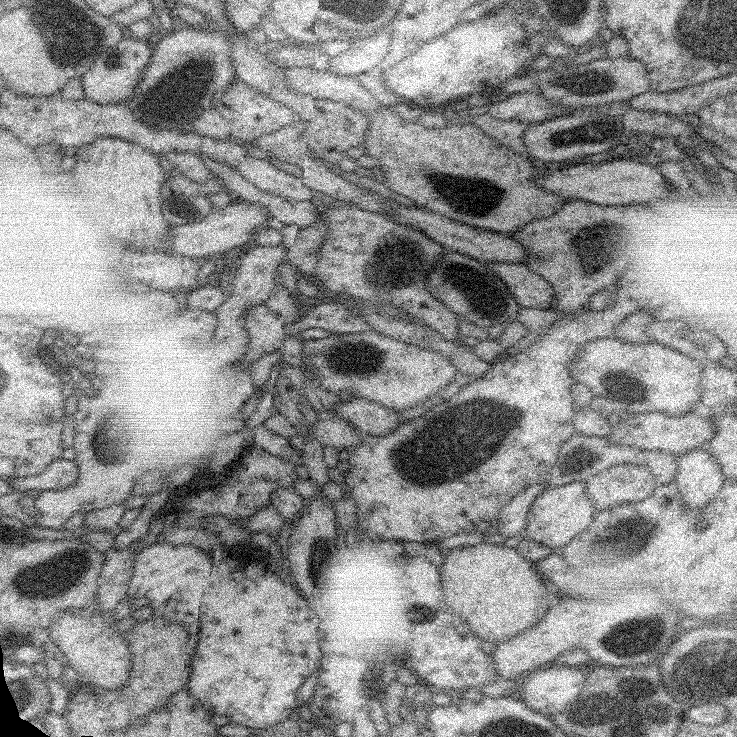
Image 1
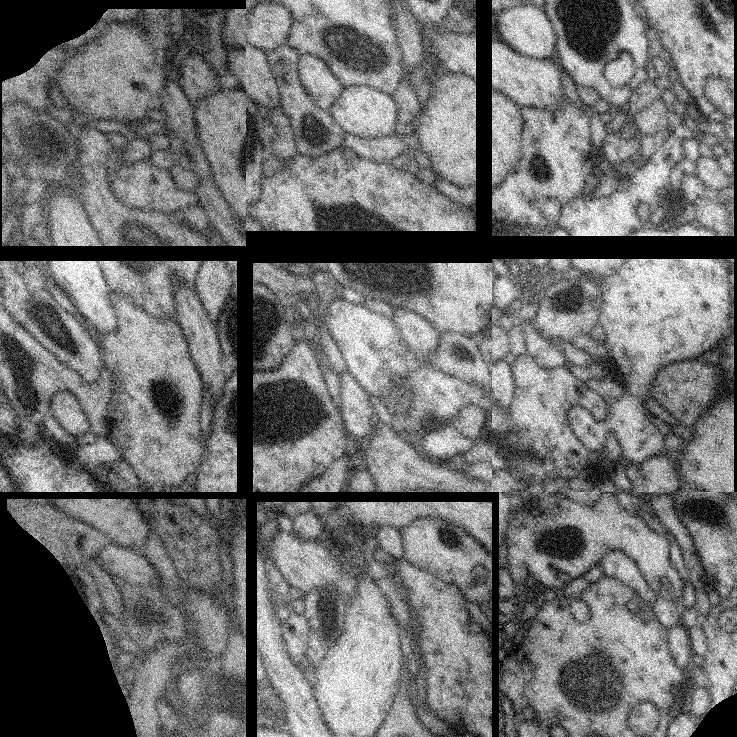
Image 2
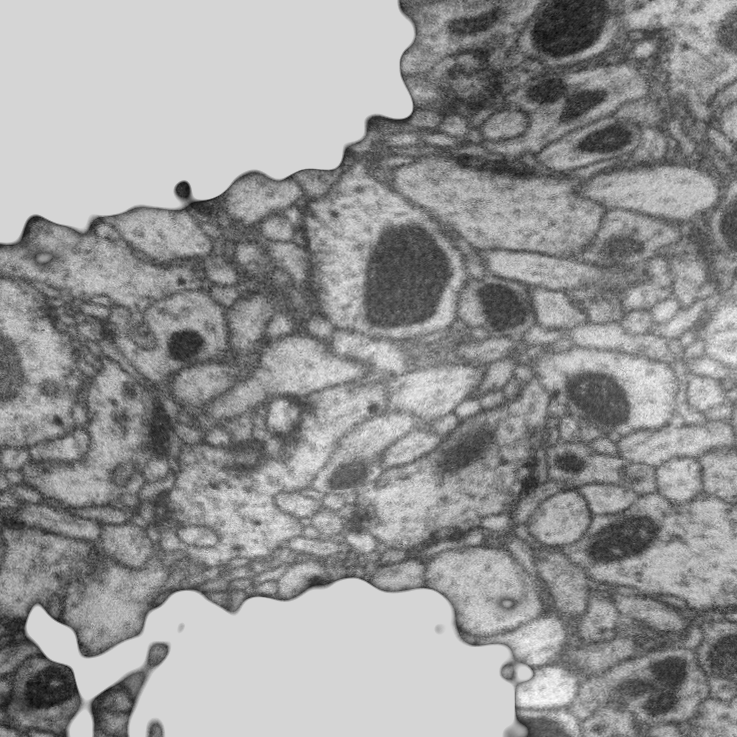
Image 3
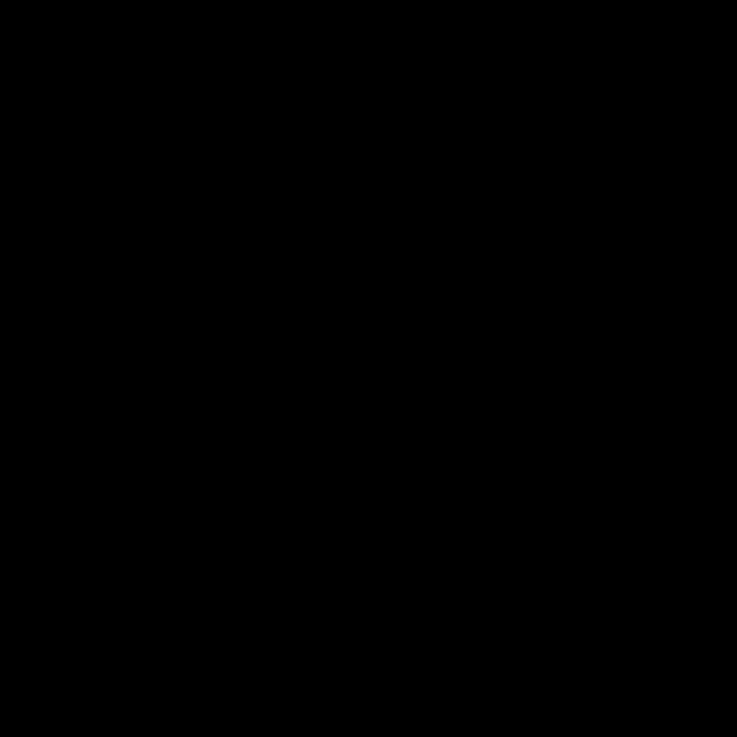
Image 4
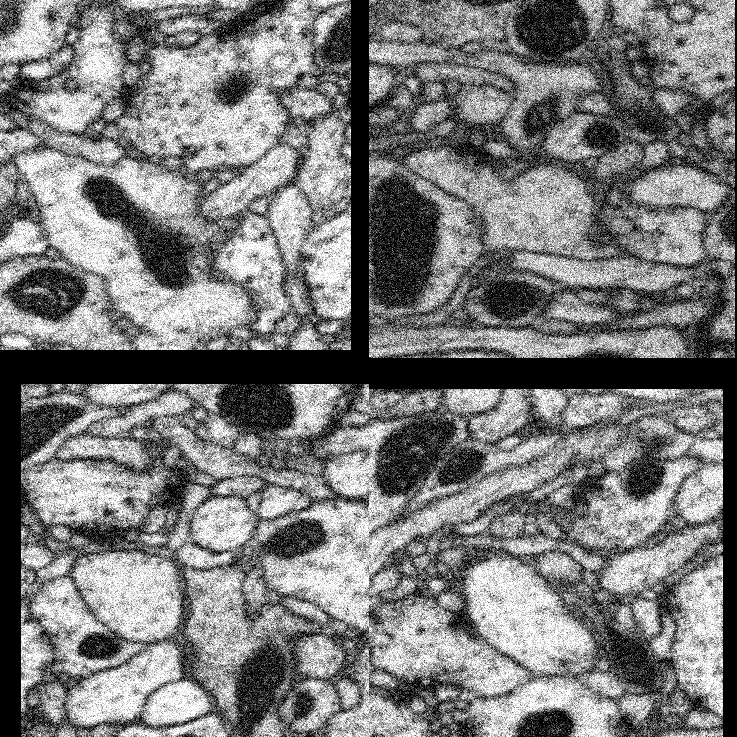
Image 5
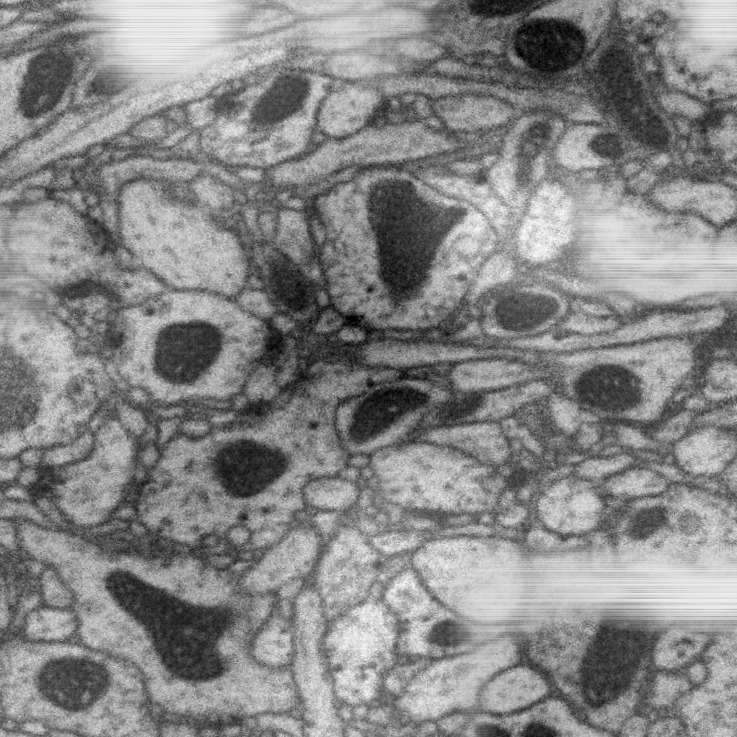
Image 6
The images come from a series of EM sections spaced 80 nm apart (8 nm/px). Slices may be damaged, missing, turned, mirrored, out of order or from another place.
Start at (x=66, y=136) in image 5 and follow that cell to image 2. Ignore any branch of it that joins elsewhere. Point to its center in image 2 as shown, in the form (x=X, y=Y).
(x=655, y=481)

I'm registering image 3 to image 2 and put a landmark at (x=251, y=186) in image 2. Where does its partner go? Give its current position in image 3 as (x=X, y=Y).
(x=562, y=383)

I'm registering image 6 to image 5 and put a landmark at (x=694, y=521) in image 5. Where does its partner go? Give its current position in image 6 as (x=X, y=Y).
(x=340, y=132)

